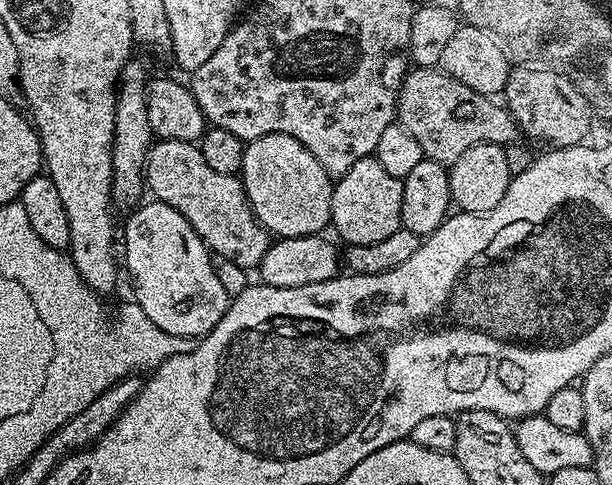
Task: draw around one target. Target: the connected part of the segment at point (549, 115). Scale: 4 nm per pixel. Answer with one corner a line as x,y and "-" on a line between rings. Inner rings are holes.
511,69
508,73
508,81
502,93
503,103
506,105
509,114
514,118
517,129
524,132
532,140
541,140
552,148
569,148
575,144
585,143
588,131
592,128
594,113
592,105
587,98
578,91
562,74
554,74
547,71
529,71
527,69

